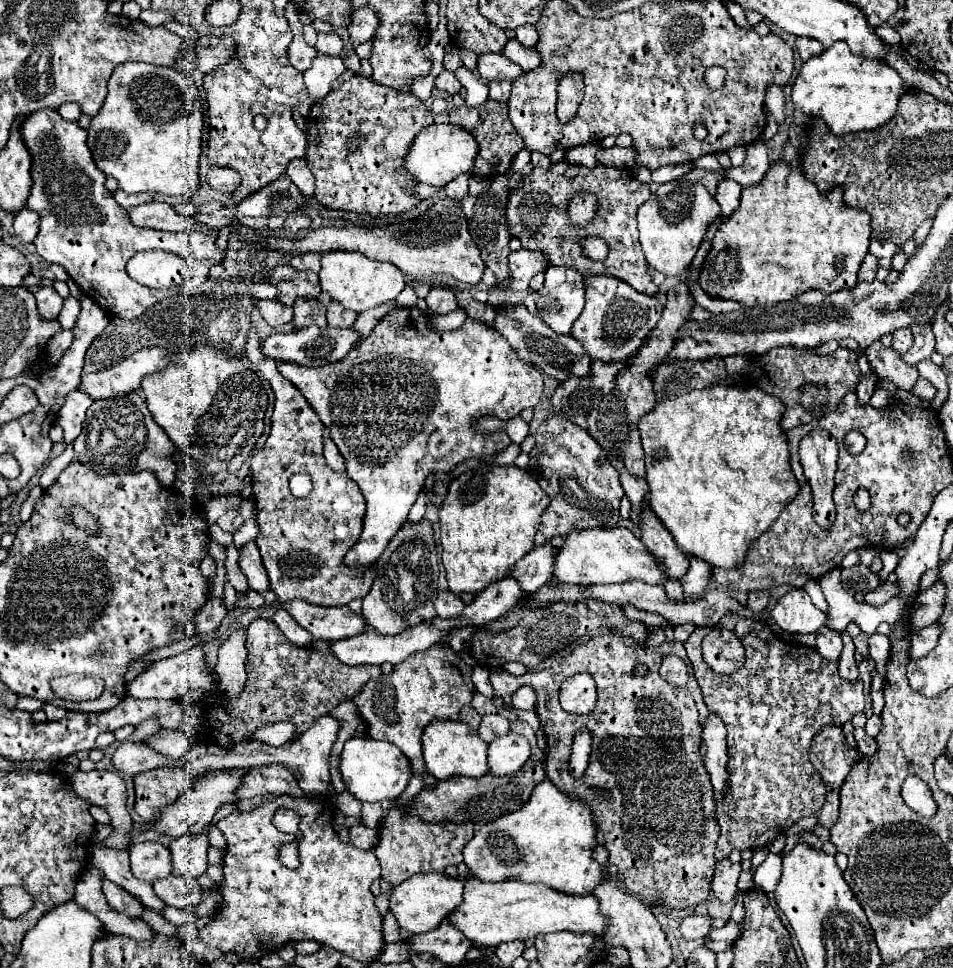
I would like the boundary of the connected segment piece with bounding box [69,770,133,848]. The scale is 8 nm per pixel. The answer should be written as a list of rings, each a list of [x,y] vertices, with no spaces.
[[[91,770],[91,772],[75,772],[69,776],[69,782],[75,790],[75,794],[95,806],[101,806],[109,818],[111,818],[111,824],[113,824],[114,831],[113,833],[106,838],[102,843],[98,845],[102,846],[113,846],[113,848],[127,848],[131,841],[130,832],[133,829],[133,820],[129,816],[126,808],[127,800],[127,790],[125,782],[117,776],[114,772],[105,772],[105,770]]]

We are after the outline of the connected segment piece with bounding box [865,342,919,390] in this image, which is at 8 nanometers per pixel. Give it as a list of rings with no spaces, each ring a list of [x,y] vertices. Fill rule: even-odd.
[[[873,342],[873,346],[865,350],[865,356],[869,364],[877,370],[879,378],[893,382],[901,390],[911,390],[919,380],[917,368],[905,364],[893,348],[883,348],[881,342]]]

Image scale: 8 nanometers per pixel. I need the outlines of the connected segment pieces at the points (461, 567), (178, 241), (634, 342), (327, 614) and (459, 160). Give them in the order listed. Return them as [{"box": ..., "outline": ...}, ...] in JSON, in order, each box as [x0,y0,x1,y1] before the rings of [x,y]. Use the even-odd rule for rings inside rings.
[{"box":[439,466,549,596],"outline":[[[485,466],[479,470],[467,470],[449,484],[447,496],[441,504],[439,522],[441,522],[441,546],[443,546],[443,566],[447,572],[449,590],[457,596],[463,592],[477,594],[485,586],[503,580],[513,566],[535,548],[533,538],[537,534],[539,518],[549,506],[549,496],[539,488],[539,484],[529,476],[527,470],[517,466]]]},{"box":[21,108,223,320],"outline":[[[43,108],[27,114],[21,124],[21,138],[33,162],[33,188],[25,206],[41,218],[41,228],[35,238],[37,254],[49,264],[61,264],[85,296],[93,298],[105,312],[133,320],[155,302],[181,292],[181,286],[155,290],[129,278],[125,264],[141,250],[161,248],[185,260],[193,260],[193,284],[203,284],[209,276],[209,268],[223,260],[215,248],[217,232],[213,230],[161,232],[135,226],[127,210],[121,208],[105,188],[105,174],[95,166],[87,146],[87,130],[81,128],[79,122],[61,118],[57,108]]]},{"box":[571,274,663,362],"outline":[[[593,274],[585,278],[587,304],[571,328],[571,334],[581,342],[593,360],[623,362],[629,360],[647,340],[649,332],[661,318],[663,306],[655,296],[637,292],[627,282],[609,274]]]},{"box":[283,600,365,642],"outline":[[[287,600],[283,602],[283,608],[297,624],[301,624],[309,634],[313,634],[313,638],[337,642],[357,636],[365,630],[365,620],[349,606],[323,608],[313,606],[305,600]]]},{"box":[403,124,477,186],"outline":[[[431,124],[417,134],[411,142],[407,156],[403,158],[403,168],[415,182],[425,182],[431,186],[445,186],[459,174],[467,174],[477,156],[477,142],[473,136],[453,124]]]}]

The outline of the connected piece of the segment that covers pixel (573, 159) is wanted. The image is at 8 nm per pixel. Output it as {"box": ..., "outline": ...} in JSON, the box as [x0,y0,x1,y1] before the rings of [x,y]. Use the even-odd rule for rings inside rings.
{"box":[563,143,599,168],"outline":[[[590,143],[570,149],[567,156],[563,158],[571,164],[582,164],[588,168],[594,168],[596,165],[596,153],[599,149],[598,143]]]}

